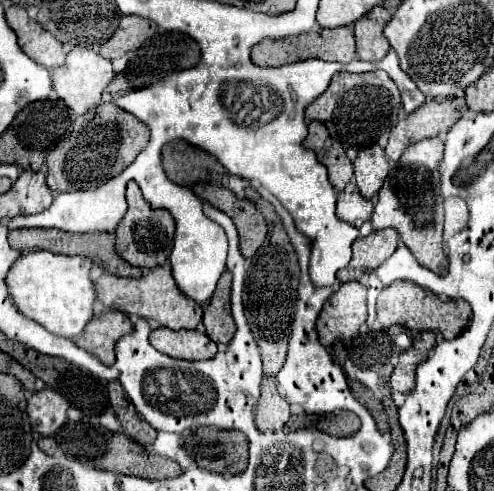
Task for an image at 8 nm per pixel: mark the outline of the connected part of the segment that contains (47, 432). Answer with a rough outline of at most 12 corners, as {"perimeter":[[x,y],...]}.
{"perimeter":[[46,387],[28,399],[32,427],[50,437],[66,423],[70,403]]}

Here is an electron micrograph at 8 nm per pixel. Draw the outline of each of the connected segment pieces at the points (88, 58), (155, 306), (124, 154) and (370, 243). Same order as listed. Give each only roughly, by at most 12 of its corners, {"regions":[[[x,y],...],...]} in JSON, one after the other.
{"regions":[[[74,47],[52,71],[74,115],[98,105],[114,77],[112,61]],[[170,263],[138,279],[104,273],[110,309],[196,329],[202,307],[178,289]],[[100,103],[48,153],[52,191],[118,175],[146,147],[146,123]],[[380,229],[352,243],[342,283],[360,279],[386,261],[398,243],[396,229]]]}

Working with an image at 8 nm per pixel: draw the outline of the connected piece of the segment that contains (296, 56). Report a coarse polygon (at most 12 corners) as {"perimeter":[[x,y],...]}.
{"perimeter":[[352,27],[260,41],[252,61],[268,67],[308,57],[348,63]]}

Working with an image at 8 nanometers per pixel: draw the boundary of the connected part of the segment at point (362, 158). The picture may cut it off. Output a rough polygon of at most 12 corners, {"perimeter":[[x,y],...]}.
{"perimeter":[[374,143],[358,151],[354,179],[372,199],[388,175],[388,159]]}

